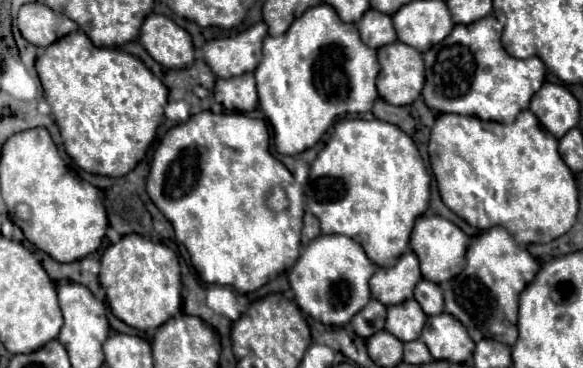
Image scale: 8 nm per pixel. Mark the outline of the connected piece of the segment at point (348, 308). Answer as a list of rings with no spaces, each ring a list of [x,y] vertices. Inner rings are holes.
[[[322,234],[304,248],[296,264],[288,270],[288,280],[294,290],[294,302],[302,312],[310,314],[326,326],[344,326],[368,304],[368,280],[372,274],[374,264],[368,260],[356,240],[342,234]]]

